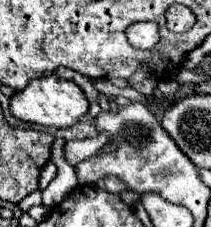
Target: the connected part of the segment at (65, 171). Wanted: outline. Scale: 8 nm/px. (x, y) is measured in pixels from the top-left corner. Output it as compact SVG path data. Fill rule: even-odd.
M56 139L54 141L54 149L52 149L52 163L58 167L58 175L56 179L42 191L42 203L50 209L54 209L54 205L60 205L78 185L78 177L74 167L70 167L64 157L62 157L62 147L64 141Z

